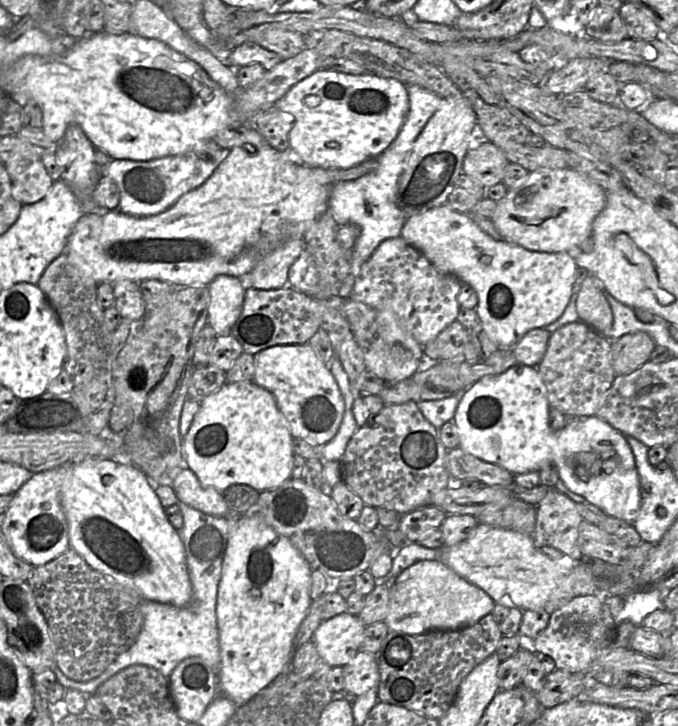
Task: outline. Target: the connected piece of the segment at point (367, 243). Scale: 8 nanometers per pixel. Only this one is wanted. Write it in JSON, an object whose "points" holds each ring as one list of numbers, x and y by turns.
{"points":[[406,85,406,89,409,100,407,116,395,140,377,157,377,167,357,179,339,181,331,186,329,210,335,222,339,227,352,224,359,229,359,235,351,250,350,274,355,277,381,242,401,235,407,218,398,205,399,180,415,140,441,104,442,98,418,85]]}

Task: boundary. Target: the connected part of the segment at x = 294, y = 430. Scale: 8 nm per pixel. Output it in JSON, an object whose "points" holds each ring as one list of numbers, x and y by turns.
{"points":[[308,344,277,345,254,355,253,382,273,394,294,439,324,446,337,434,345,402,329,367]]}

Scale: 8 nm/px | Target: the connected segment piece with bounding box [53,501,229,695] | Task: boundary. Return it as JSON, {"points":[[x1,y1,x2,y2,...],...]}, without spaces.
{"points":[[180,501,178,506,183,516,180,535,184,544,192,585,190,602,183,607,177,607,171,604,143,600,141,612,144,621,136,641,128,650,120,654,99,677,86,682,77,682,65,676,57,664,53,666,56,681,66,689,76,689,85,695,94,694,97,688,111,676,135,664,155,668,168,678,181,661,193,656,205,660,212,668,216,669,219,675,220,646,216,602,229,536,229,522,224,517,205,514]]}

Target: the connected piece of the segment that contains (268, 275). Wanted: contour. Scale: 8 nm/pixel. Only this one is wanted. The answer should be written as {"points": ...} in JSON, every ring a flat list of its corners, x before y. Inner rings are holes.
{"points":[[304,239,289,240,264,256,242,279,247,287,260,290,286,287,289,269,304,249]]}

